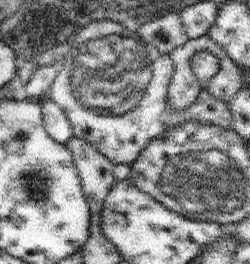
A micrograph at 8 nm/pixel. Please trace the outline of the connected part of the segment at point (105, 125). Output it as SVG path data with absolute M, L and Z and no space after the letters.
M102 20L86 24L78 38L76 48L68 52L64 68L57 72L48 90L52 99L65 113L73 128L73 136L90 142L103 152L113 164L132 164L141 155L146 145L160 137L172 126L185 121L211 123L222 129L232 129L232 115L227 103L216 100L208 91L203 90L196 102L187 110L173 110L167 103L168 85L174 73L174 64L168 55L147 44L136 33L125 32L122 24L112 24L112 20Z

